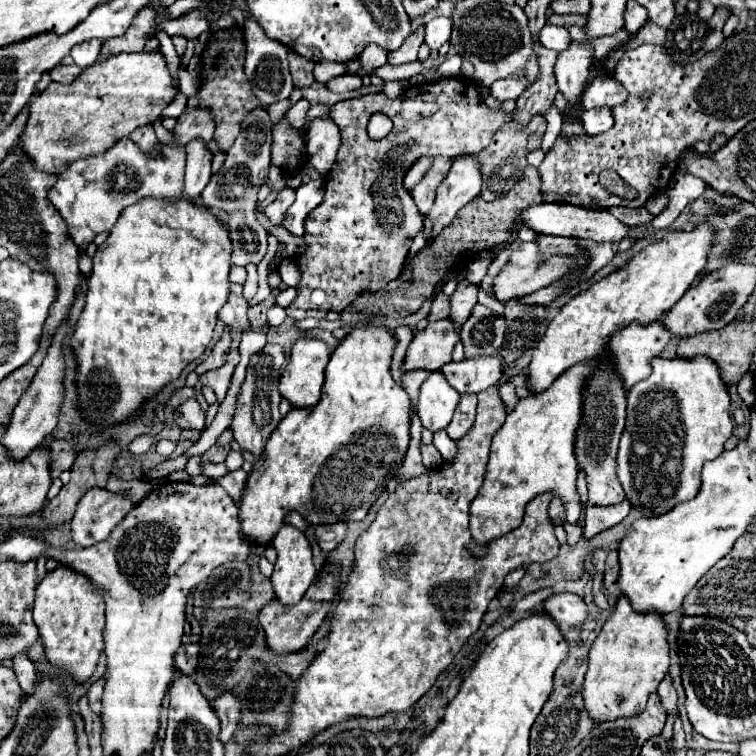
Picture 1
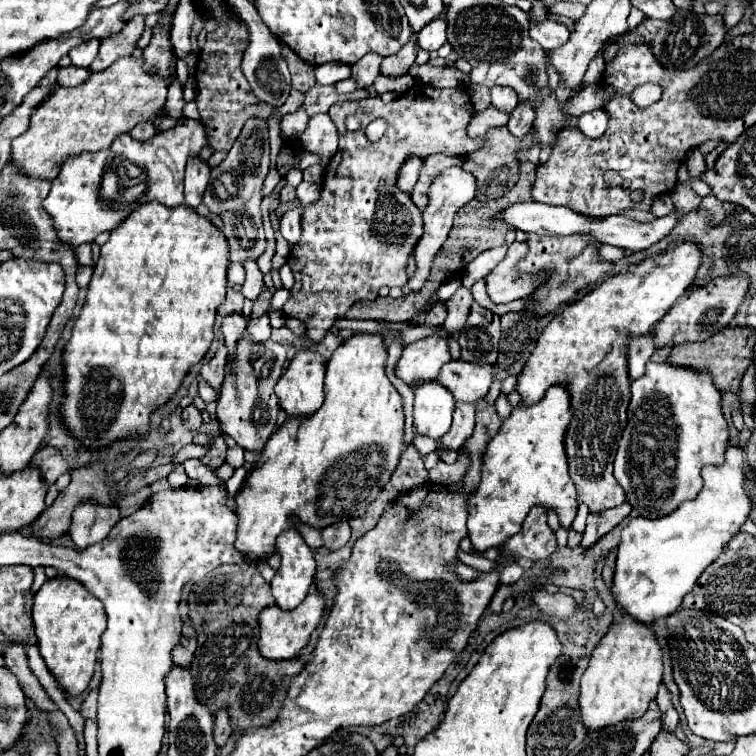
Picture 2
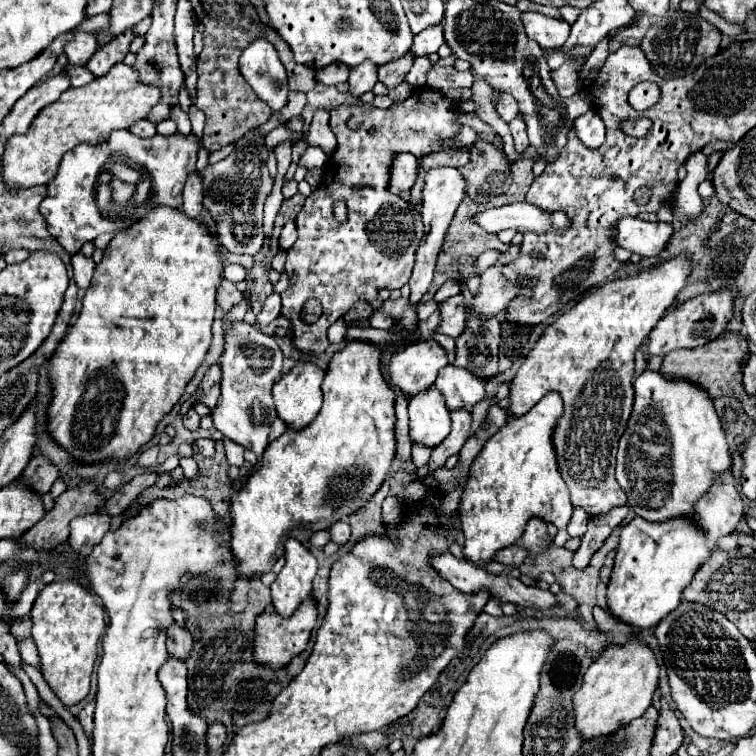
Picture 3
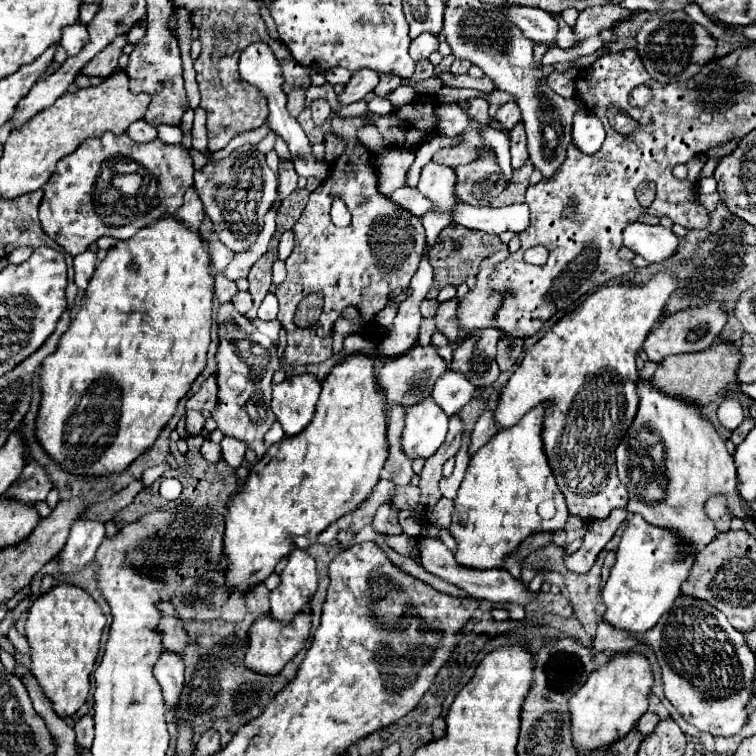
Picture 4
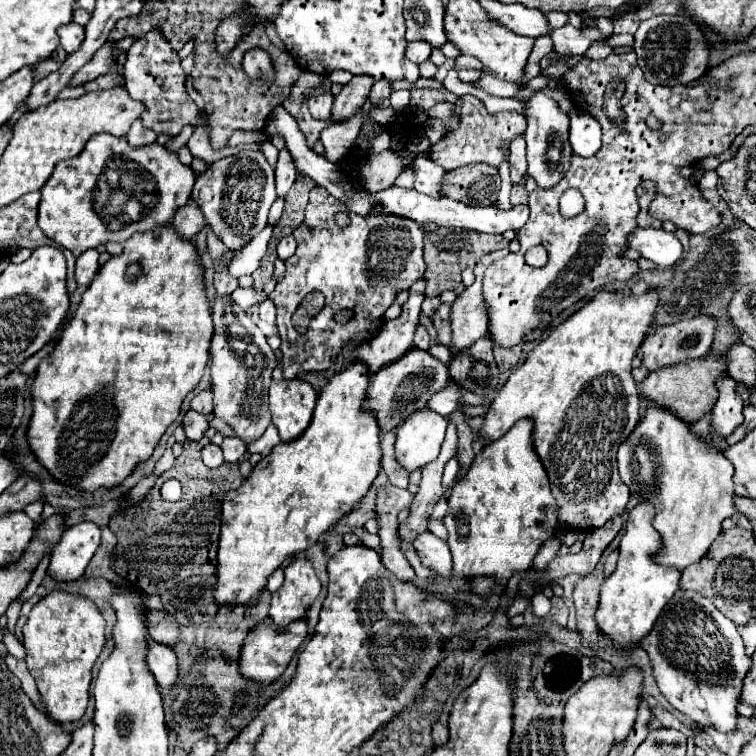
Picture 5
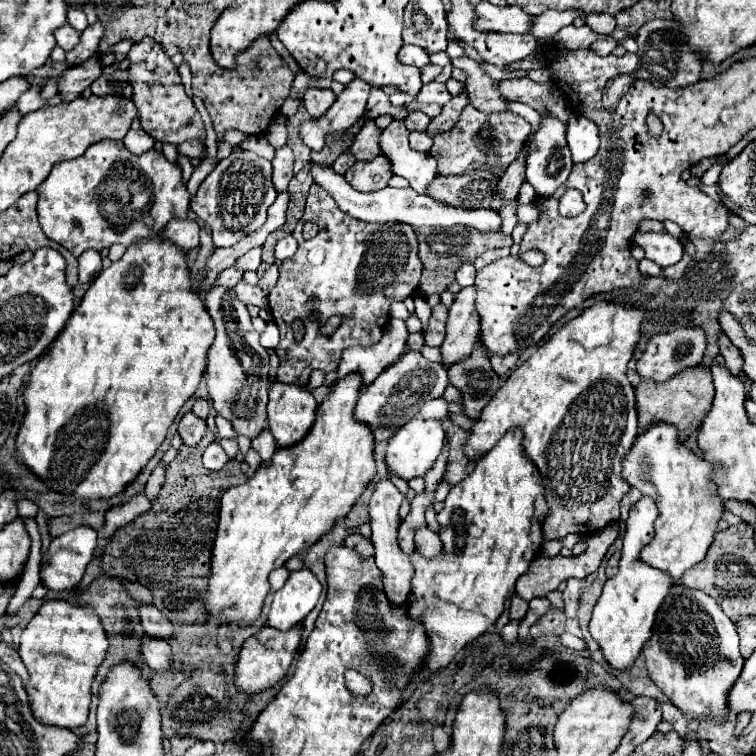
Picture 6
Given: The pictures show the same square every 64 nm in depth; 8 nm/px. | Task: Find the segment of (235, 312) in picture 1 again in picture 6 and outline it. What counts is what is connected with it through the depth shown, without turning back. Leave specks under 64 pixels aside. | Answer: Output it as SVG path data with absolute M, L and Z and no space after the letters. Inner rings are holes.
M226 268L218 274L216 278L216 286L222 286L222 288L234 288L242 278L242 272L236 270L236 268Z

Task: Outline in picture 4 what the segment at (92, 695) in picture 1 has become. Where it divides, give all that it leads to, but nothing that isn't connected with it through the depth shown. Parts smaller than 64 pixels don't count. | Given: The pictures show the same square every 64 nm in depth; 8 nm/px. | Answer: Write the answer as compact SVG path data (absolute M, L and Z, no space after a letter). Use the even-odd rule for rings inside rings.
M84 714L76 726L74 726L76 738L78 738L78 752L82 752L84 748L92 746L92 738L94 738L94 720L90 714Z

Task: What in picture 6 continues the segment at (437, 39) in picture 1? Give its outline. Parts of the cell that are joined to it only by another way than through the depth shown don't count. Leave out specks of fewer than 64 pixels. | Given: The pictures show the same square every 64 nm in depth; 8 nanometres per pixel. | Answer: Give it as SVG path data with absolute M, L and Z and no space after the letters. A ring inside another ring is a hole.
M402 46L402 50L398 54L400 54L400 62L412 64L416 68L424 68L426 64L430 64L430 56L428 56L428 52L424 52L424 48Z

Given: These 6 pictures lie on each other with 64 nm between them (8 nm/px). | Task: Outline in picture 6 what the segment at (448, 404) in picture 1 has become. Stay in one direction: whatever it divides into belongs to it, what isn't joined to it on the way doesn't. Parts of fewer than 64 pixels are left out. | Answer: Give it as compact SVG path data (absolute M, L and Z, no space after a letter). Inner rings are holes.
M412 418L408 424L404 424L390 440L388 440L388 450L386 450L386 464L388 470L398 474L404 480L410 480L414 476L424 476L428 468L436 462L442 444L444 444L446 432L442 428L440 420L424 420L424 418Z

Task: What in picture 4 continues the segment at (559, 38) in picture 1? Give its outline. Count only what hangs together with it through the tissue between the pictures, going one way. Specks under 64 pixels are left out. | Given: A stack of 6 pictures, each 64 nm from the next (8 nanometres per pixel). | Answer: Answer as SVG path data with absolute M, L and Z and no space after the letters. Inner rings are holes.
M504 6L504 10L526 38L546 46L556 44L556 34L560 26L548 12L530 6L508 6L508 8Z

